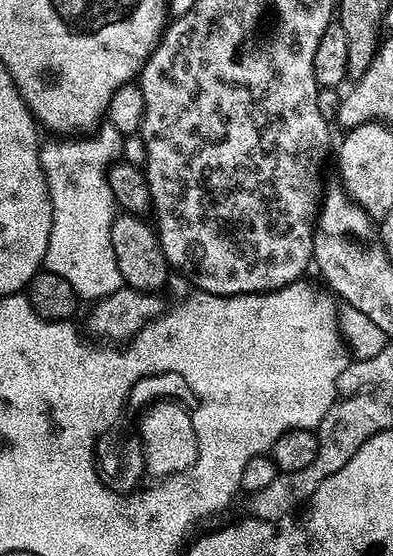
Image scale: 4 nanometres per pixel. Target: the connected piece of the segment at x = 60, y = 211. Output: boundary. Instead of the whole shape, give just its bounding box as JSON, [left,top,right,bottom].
[41,138,123,302]

